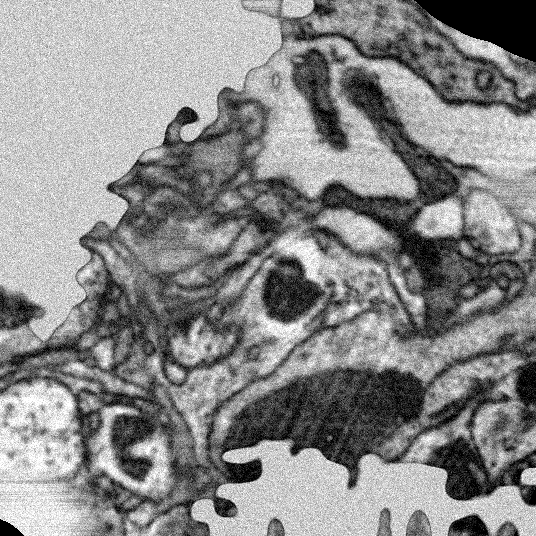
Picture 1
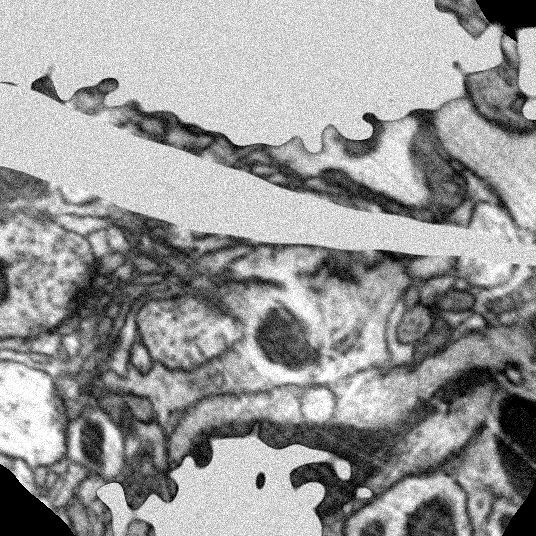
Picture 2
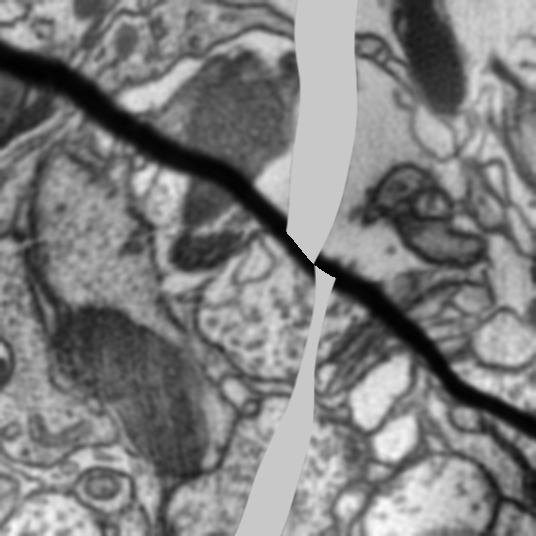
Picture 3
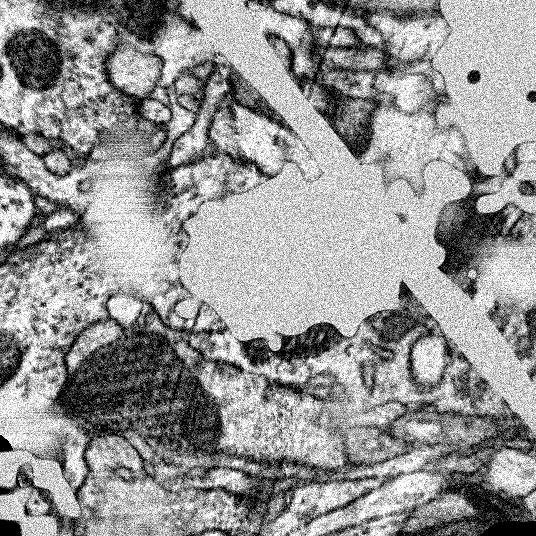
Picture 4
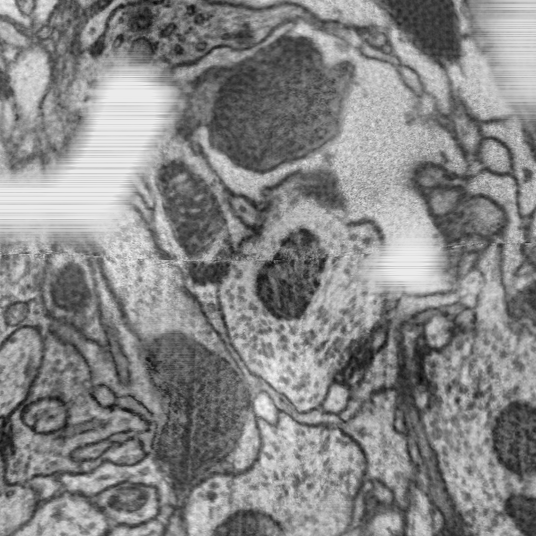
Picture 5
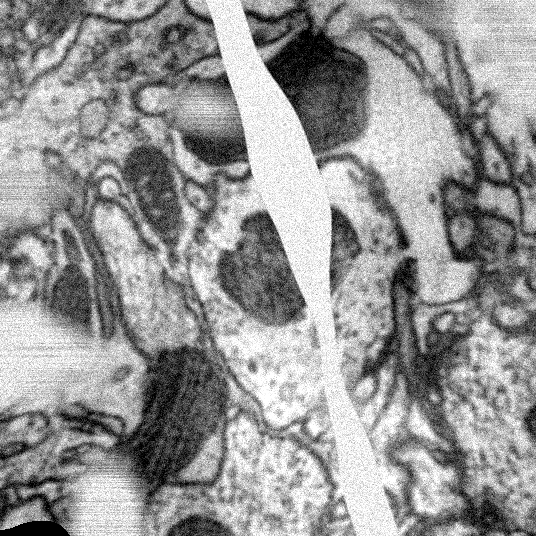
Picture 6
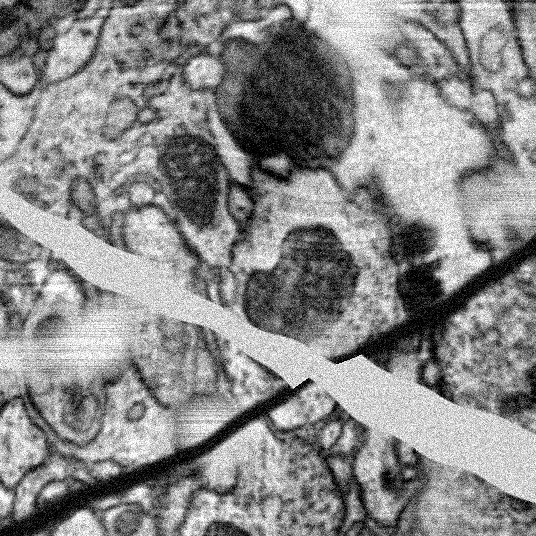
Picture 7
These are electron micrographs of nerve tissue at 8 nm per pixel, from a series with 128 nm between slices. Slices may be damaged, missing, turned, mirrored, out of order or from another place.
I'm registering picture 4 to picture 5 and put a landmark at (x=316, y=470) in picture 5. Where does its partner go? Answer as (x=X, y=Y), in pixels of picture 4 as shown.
(x=60, y=275)

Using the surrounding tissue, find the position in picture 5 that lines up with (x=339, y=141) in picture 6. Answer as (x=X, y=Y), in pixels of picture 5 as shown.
(x=309, y=151)

